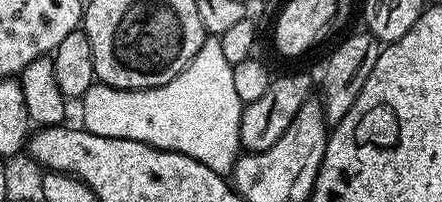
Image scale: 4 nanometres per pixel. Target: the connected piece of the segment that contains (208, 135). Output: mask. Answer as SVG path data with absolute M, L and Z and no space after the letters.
M207 36L200 51L186 64L184 71L155 89L117 89L95 83L84 91L81 128L92 135L143 141L157 149L188 155L223 175L233 174L242 140L240 119L244 102L232 83L234 66L224 59L218 37Z

